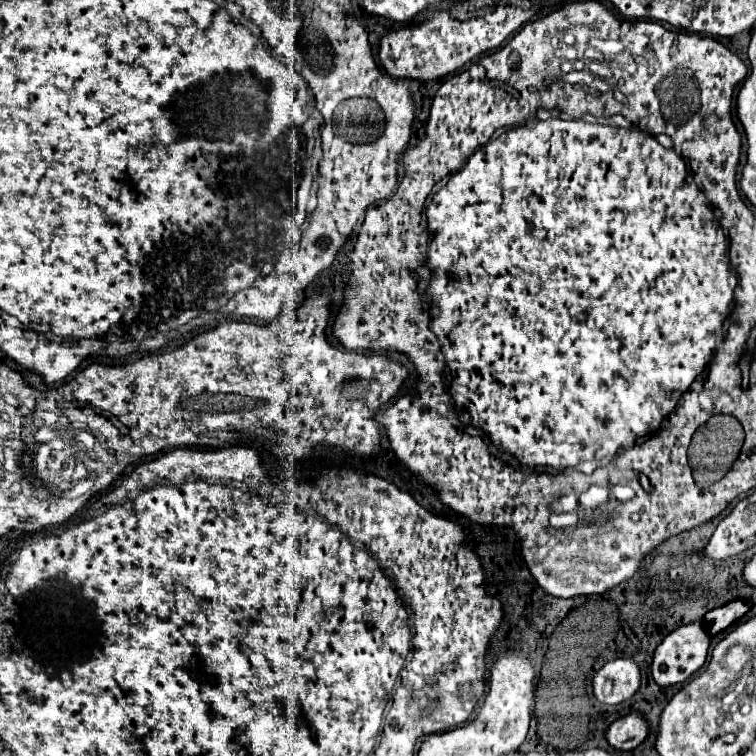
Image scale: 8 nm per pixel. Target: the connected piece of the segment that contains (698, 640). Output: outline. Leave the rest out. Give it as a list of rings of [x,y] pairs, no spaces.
[[[695,621],[695,623],[689,623],[689,625],[681,625],[675,631],[671,631],[663,639],[663,643],[655,649],[653,665],[651,665],[653,679],[661,687],[669,687],[669,685],[675,685],[675,683],[681,683],[685,679],[689,679],[697,669],[703,667],[703,663],[707,659],[709,641],[711,641],[711,637],[709,637],[709,631],[705,629],[703,621]]]

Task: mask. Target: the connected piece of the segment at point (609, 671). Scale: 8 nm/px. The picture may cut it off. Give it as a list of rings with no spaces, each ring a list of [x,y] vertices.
[[[615,659],[605,663],[593,677],[597,701],[617,705],[635,695],[641,685],[641,673],[633,659]]]

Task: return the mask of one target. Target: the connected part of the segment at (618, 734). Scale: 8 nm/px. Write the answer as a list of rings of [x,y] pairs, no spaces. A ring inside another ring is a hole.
[[[639,711],[619,717],[615,723],[611,723],[611,727],[605,733],[609,745],[619,751],[635,749],[647,739],[647,735],[649,735],[649,721]]]

